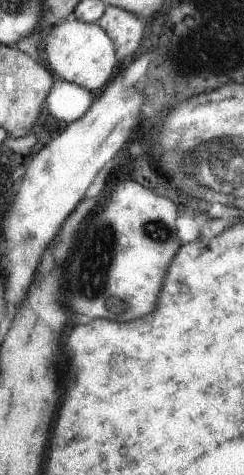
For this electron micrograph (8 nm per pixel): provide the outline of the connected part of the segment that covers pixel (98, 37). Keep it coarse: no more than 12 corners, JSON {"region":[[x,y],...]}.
{"region":[[96,22],[58,23],[43,45],[53,73],[89,91],[115,69]]}

